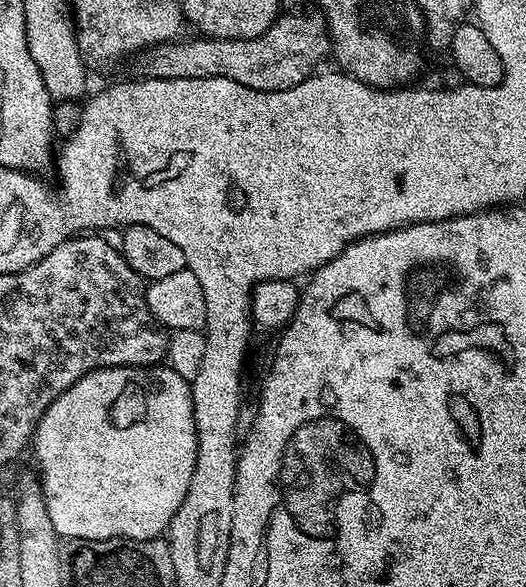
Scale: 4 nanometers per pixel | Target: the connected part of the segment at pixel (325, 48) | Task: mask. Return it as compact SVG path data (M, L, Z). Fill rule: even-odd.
M319 11L292 12L277 16L258 38L249 40L214 40L211 38L195 38L196 40L181 39L171 44L155 44L147 49L149 80L173 80L174 78L230 78L230 82L238 82L242 86L250 86L250 90L259 92L277 92L290 86L298 86L307 80L321 67L325 59L329 59L332 50L332 40L328 37L328 24Z

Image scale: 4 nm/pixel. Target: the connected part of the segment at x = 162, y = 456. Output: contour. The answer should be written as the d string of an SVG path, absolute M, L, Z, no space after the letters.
M167 366L99 368L74 382L74 386L70 386L70 390L60 395L46 410L34 433L34 448L35 444L36 460L40 463L38 479L44 489L46 510L50 510L50 522L54 522L54 530L59 536L68 540L154 540L163 537L172 524L174 514L178 514L178 506L182 506L182 498L186 498L186 490L190 490L190 478L194 474L198 454L192 385Z

